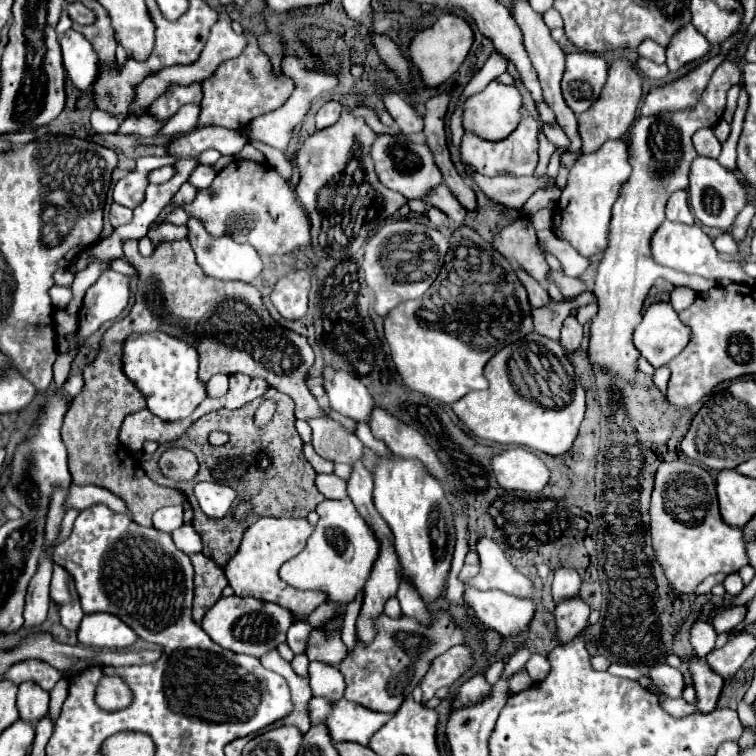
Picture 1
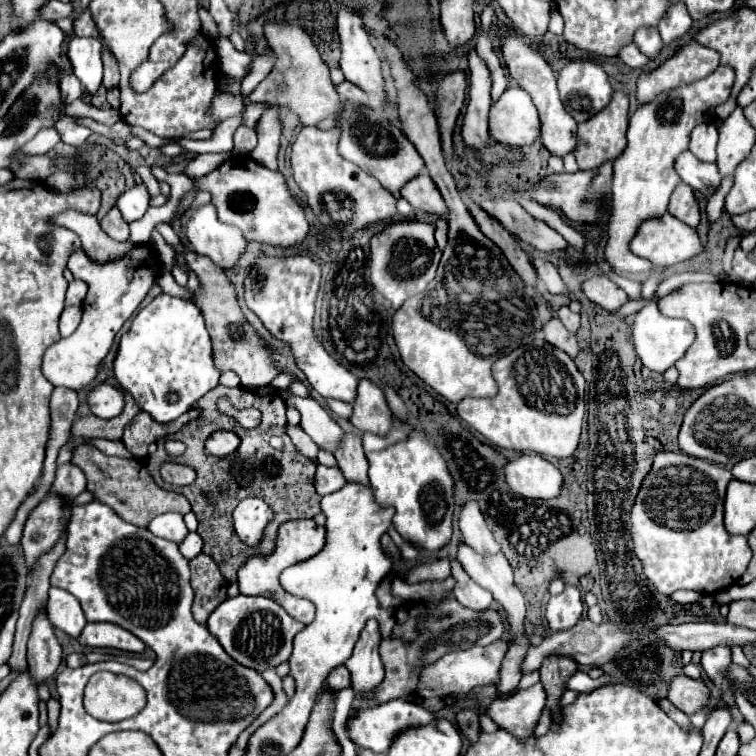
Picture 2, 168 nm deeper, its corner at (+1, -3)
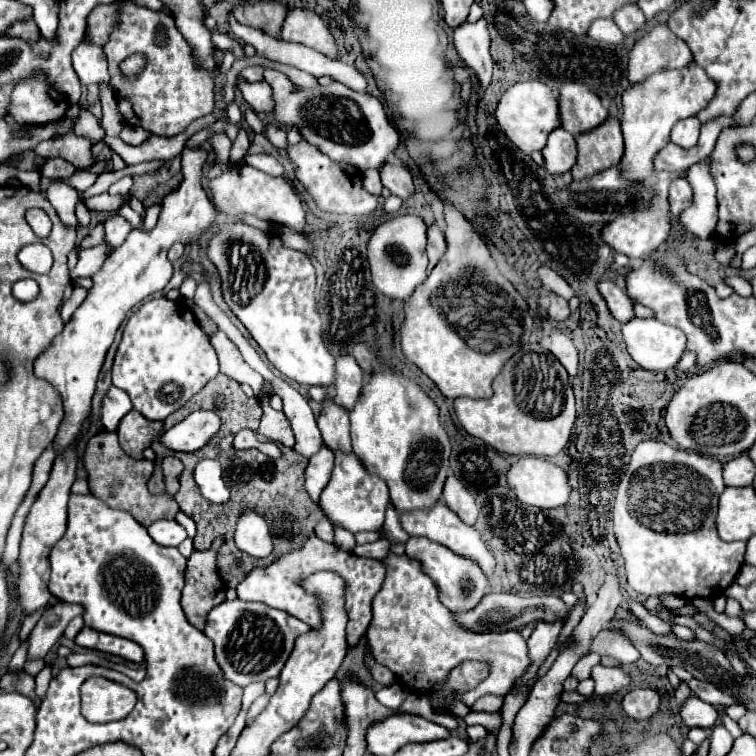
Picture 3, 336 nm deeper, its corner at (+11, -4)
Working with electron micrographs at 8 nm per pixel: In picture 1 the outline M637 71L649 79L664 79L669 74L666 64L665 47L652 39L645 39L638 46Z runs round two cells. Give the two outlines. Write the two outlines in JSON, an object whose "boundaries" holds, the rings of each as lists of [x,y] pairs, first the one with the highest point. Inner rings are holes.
{"boundaries":[[[[645,39],[638,46],[639,56],[652,59],[657,64],[666,63],[665,47],[660,46],[659,42],[652,39]]],[[[639,56],[636,60],[637,71],[649,79],[664,79],[667,74],[669,74],[669,69],[667,64],[657,64],[656,62],[652,61],[652,59],[645,58],[643,56]]]]}

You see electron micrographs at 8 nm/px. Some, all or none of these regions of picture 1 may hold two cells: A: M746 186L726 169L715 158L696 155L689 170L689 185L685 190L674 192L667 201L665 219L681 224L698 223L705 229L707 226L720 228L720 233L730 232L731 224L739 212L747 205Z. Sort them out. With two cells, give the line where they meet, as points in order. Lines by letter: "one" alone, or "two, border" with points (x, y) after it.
A: two, border (687, 189), (688, 202), (694, 218), (698, 222)

